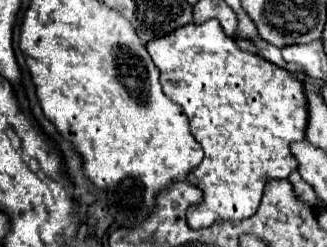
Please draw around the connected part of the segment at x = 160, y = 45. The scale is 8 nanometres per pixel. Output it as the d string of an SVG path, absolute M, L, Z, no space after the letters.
M206 20L202 24L190 22L168 36L148 42L146 48L160 70L164 94L182 106L190 120L190 132L204 150L204 160L192 170L198 178L198 188L204 192L204 202L202 206L188 210L188 224L192 228L206 228L220 220L240 220L252 216L260 206L266 180L288 178L294 170L298 170L290 144L306 138L308 98L304 94L304 80L254 52L242 50L236 38L226 36L216 20Z

